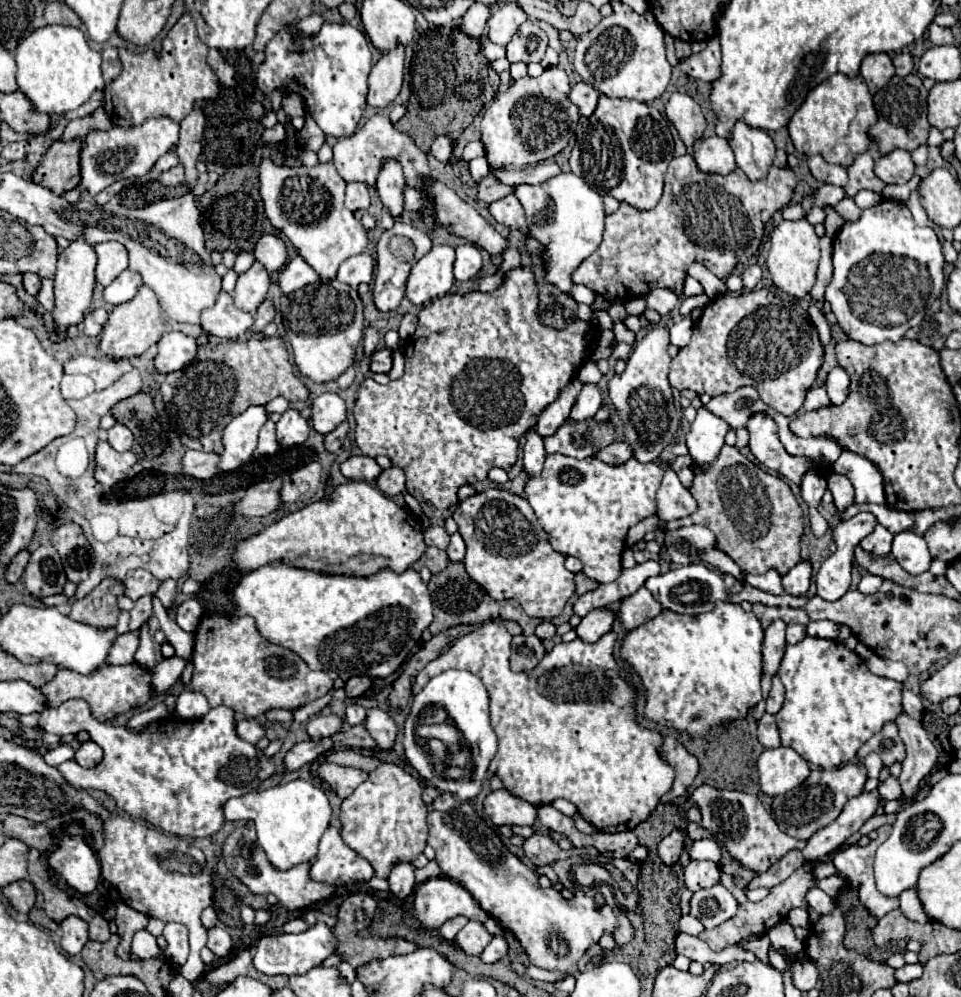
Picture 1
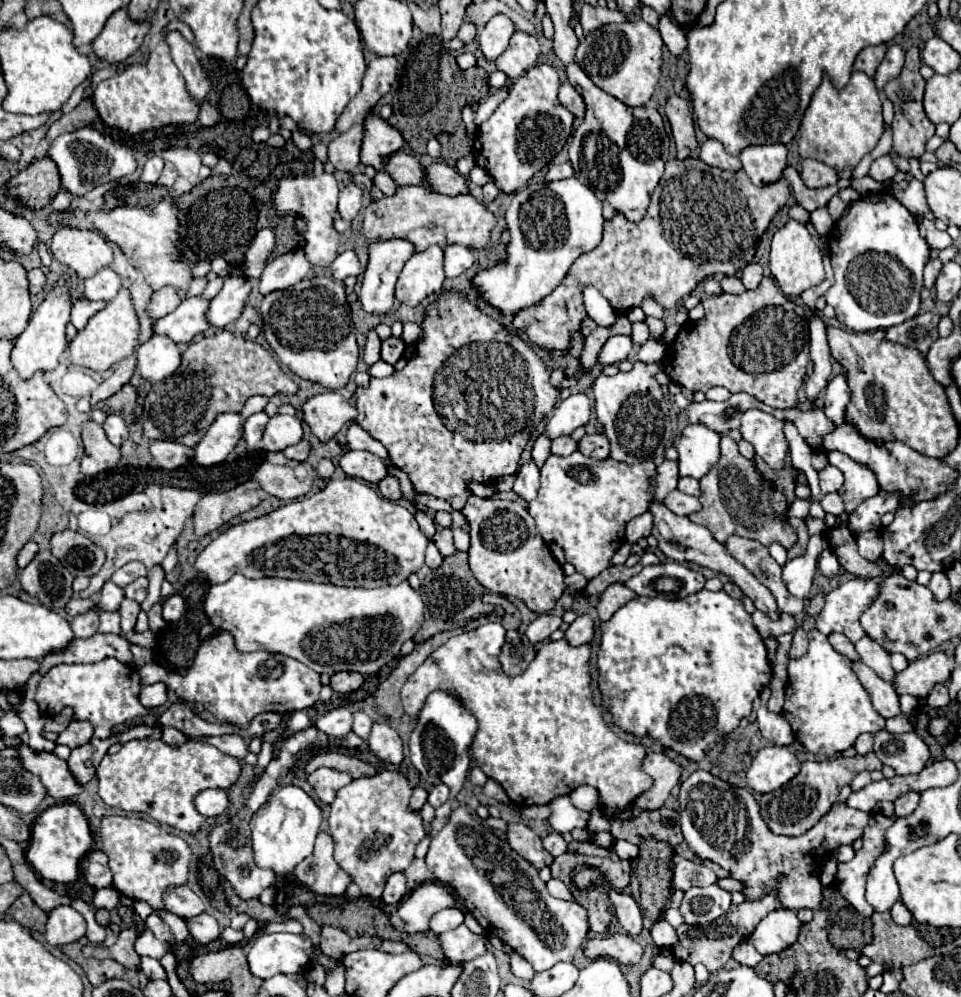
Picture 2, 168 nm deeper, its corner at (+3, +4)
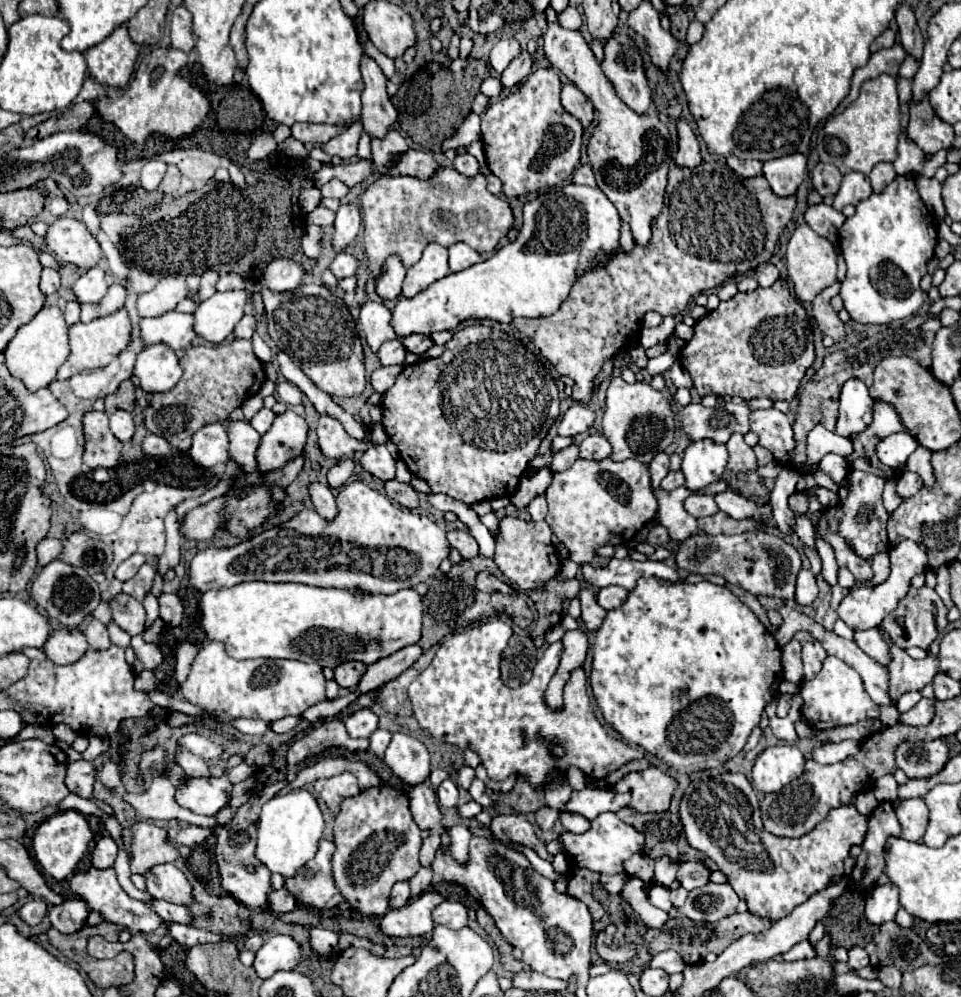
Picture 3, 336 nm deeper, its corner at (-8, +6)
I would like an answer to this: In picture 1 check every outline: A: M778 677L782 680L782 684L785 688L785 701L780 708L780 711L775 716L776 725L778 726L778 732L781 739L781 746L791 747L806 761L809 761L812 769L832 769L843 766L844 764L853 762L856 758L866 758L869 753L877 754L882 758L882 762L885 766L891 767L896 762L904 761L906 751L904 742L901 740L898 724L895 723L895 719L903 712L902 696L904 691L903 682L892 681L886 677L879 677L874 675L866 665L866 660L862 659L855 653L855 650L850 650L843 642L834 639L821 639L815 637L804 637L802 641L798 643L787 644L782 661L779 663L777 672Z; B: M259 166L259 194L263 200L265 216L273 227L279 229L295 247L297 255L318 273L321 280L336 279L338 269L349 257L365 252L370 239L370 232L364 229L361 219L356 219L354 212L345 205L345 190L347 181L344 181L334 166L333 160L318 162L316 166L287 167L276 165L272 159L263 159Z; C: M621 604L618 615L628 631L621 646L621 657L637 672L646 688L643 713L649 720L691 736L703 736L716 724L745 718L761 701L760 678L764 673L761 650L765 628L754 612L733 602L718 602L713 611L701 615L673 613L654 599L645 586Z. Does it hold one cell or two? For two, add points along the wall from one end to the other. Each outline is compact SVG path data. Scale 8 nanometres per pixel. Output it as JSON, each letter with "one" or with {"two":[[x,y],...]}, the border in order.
{"A":{"two":[[894,721],[886,722],[857,751],[857,756]]},"B":"one","C":{"two":[[666,610],[647,621],[628,632]]}}

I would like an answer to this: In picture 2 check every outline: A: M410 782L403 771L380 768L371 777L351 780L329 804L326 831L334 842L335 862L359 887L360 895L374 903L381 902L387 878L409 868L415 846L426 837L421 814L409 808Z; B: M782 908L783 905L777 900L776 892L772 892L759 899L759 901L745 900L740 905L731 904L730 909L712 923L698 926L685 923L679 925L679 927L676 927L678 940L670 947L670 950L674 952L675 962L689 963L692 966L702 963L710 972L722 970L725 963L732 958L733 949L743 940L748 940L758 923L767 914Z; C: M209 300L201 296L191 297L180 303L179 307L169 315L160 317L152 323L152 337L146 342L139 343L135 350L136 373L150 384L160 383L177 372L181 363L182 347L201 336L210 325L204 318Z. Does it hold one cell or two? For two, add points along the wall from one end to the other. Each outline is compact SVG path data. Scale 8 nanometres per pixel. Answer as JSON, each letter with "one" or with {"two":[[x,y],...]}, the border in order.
{"A":"one","B":"one","C":{"two":[[152,334],[167,336],[172,341],[181,345]]}}

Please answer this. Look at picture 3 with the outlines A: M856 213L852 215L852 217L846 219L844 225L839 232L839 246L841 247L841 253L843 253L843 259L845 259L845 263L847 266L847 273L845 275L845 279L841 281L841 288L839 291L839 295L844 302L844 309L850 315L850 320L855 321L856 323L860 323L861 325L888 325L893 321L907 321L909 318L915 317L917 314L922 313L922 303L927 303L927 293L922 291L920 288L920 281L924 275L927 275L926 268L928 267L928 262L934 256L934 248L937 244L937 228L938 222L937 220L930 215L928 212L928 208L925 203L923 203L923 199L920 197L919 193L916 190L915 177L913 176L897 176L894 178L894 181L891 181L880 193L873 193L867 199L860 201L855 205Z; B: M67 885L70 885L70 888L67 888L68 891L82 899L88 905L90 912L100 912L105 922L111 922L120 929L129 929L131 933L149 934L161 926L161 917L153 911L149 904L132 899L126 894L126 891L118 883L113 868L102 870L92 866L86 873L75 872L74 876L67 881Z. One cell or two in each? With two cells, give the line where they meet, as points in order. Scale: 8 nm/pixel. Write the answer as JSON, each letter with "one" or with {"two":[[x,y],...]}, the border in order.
{"A":"one","B":"one"}

